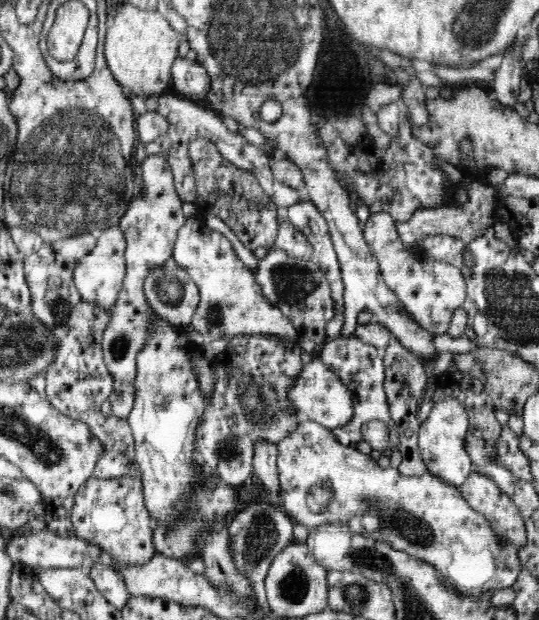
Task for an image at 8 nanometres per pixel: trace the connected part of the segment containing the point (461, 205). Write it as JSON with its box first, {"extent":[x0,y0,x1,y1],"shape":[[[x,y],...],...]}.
{"extent":[396,183,497,248],"shape":[[[473,183],[473,187],[469,189],[469,197],[463,197],[458,204],[435,207],[435,209],[419,209],[406,222],[396,222],[399,239],[407,248],[423,241],[425,237],[440,235],[461,238],[463,243],[467,243],[473,238],[483,235],[484,229],[493,225],[496,220],[494,204],[497,199],[497,192],[493,186]]]}

